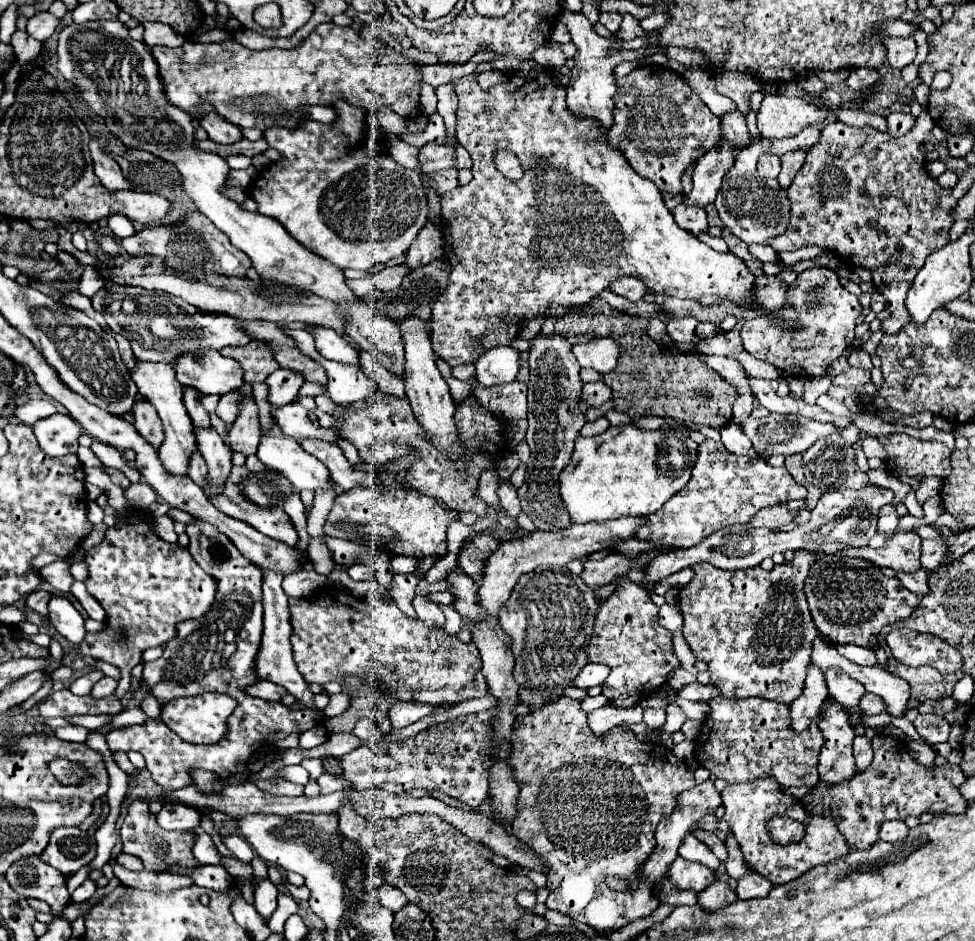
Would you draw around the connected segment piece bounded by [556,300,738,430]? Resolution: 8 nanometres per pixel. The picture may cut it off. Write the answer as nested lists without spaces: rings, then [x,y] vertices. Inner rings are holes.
[[[596,300],[594,306],[602,308],[594,314],[568,312],[558,320],[556,330],[564,338],[610,336],[622,344],[622,358],[618,360],[618,368],[602,376],[602,382],[612,388],[612,402],[616,412],[624,412],[628,416],[638,416],[642,412],[660,414],[666,420],[708,424],[716,430],[722,430],[732,420],[732,404],[738,398],[736,390],[716,370],[708,368],[698,354],[676,352],[656,344],[646,334],[646,318],[616,312],[600,300]]]

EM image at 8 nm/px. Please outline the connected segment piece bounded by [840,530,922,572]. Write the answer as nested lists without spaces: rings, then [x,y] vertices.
[[[896,532],[884,548],[872,550],[868,546],[864,548],[848,548],[840,554],[860,556],[866,560],[872,560],[876,566],[888,566],[894,572],[916,572],[922,570],[920,564],[922,539],[916,532]]]

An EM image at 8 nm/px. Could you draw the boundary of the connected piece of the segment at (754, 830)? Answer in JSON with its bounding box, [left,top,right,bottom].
[722,778,850,886]

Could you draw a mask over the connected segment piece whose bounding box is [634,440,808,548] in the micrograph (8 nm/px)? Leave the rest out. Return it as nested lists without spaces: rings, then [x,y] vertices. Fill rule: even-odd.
[[[706,440],[698,446],[698,460],[686,488],[672,496],[654,516],[648,516],[648,524],[634,534],[640,540],[670,544],[678,548],[692,548],[718,528],[746,524],[754,512],[766,506],[778,506],[792,500],[804,500],[808,490],[796,484],[792,474],[782,468],[770,466],[764,458],[736,456],[724,448],[722,442]]]

